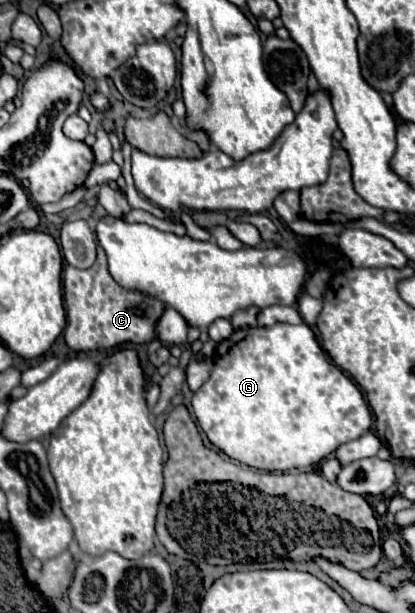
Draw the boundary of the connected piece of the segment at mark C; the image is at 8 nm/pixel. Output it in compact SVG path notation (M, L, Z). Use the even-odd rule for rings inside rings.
M98 247L98 259L90 269L64 269L64 301L68 325L64 339L74 351L108 351L122 343L150 343L156 337L156 325L166 311L166 303L144 291L126 289L114 281L108 271L108 259Z

